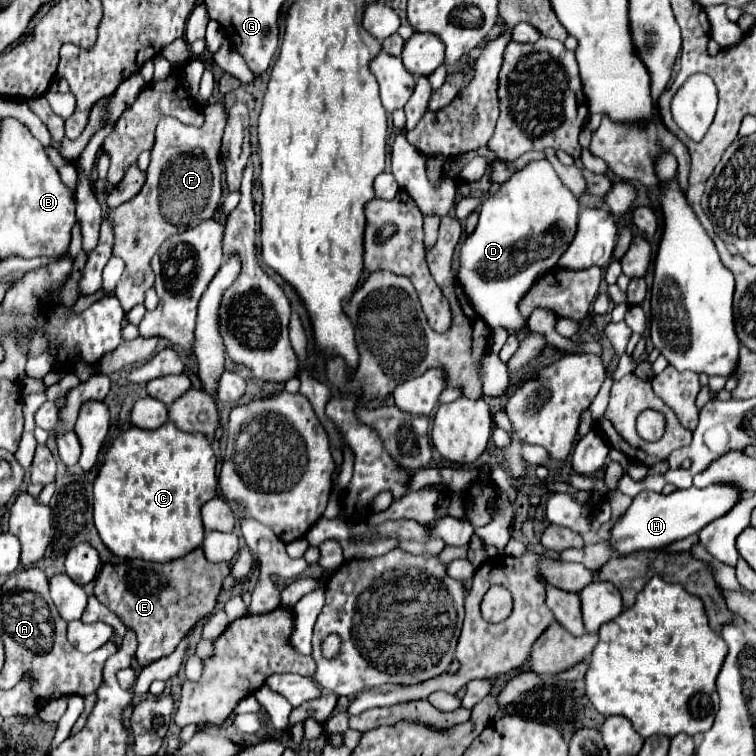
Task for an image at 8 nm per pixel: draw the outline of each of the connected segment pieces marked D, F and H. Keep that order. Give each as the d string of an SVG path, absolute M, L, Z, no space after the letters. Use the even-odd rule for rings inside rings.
M547 160L531 162L523 170L515 172L493 196L487 196L481 204L479 224L477 228L465 238L461 252L459 252L459 266L457 266L457 280L471 300L475 312L491 326L503 326L509 334L515 334L525 328L525 316L519 310L519 302L533 286L537 274L555 266L557 258L567 250L573 234L577 230L577 214L579 202L577 198L563 186L555 170L549 166Z
M221 104L207 106L205 124L201 128L177 122L177 118L161 118L157 124L157 140L151 150L151 162L147 180L141 192L121 204L115 210L107 210L115 226L115 248L113 254L125 260L125 272L115 286L125 312L145 300L145 292L153 288L155 274L149 266L159 246L173 234L183 232L187 226L199 224L213 218L221 206L223 196L223 170L219 160L221 136L225 126L225 108ZM163 172L165 172L165 196L163 196Z
M691 486L685 490L675 490L669 496L647 492L647 490L639 492L633 498L631 506L613 524L607 544L611 546L611 550L617 552L617 556L627 556L639 550L667 548L677 540L697 534L711 520L723 516L727 510L733 508L737 498L739 498L739 492L733 486L707 486L707 488Z

